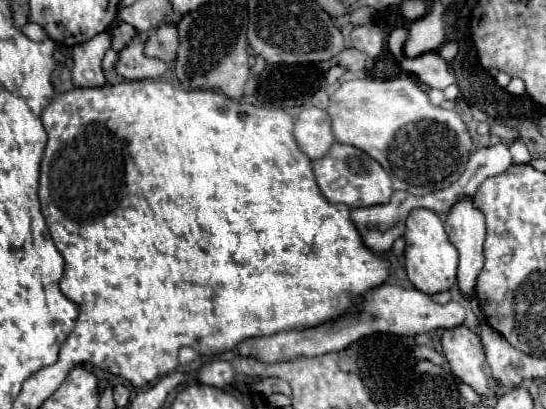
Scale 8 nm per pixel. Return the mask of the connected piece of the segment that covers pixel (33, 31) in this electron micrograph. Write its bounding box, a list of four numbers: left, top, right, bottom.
[22,22,48,42]

